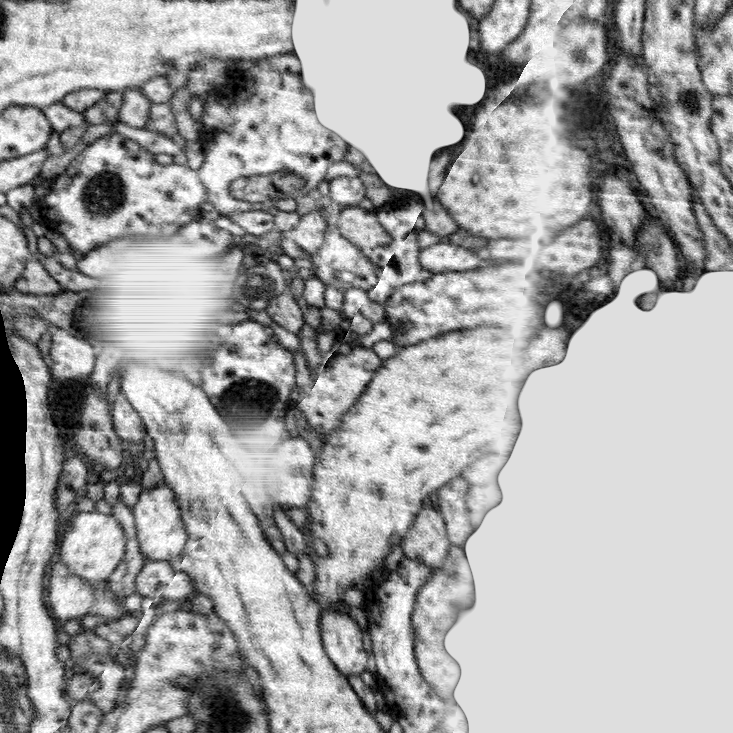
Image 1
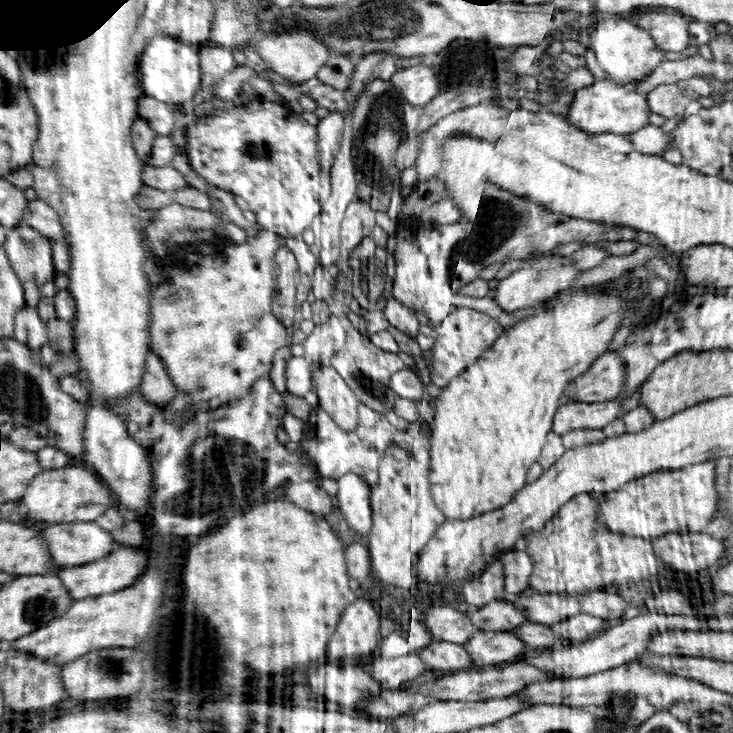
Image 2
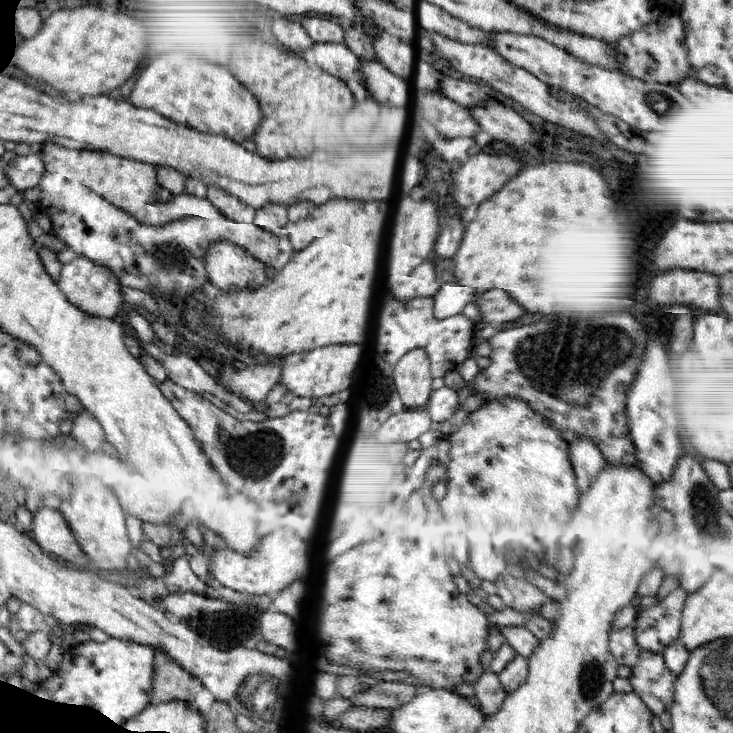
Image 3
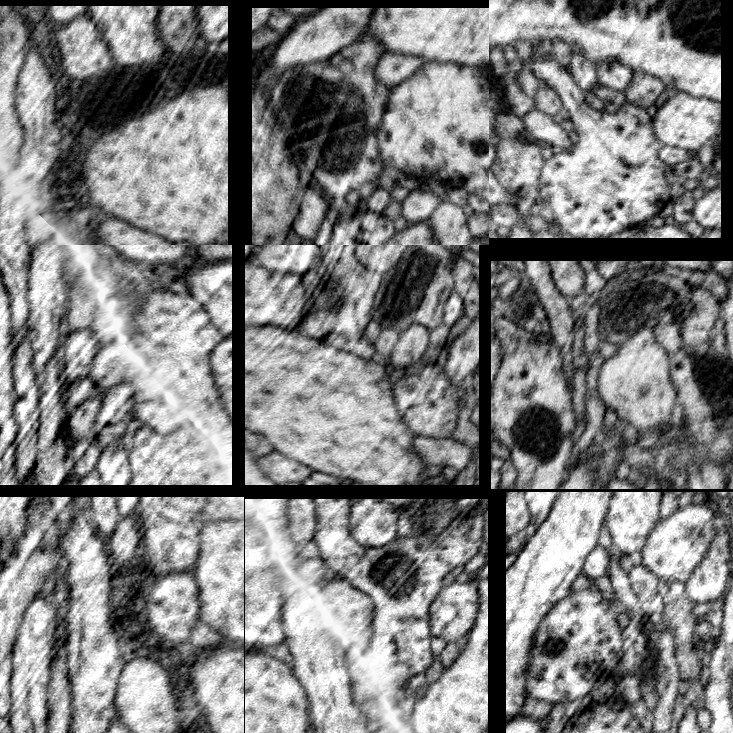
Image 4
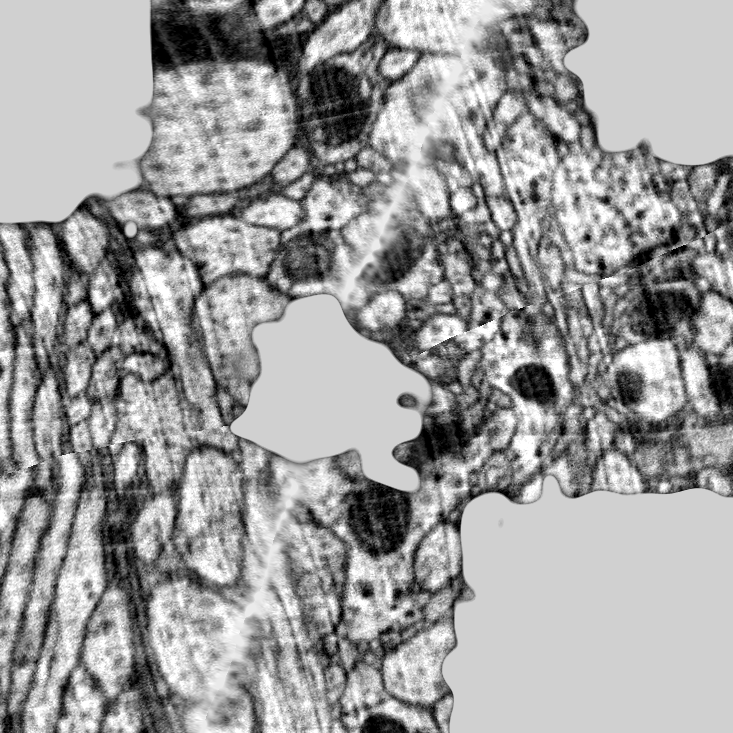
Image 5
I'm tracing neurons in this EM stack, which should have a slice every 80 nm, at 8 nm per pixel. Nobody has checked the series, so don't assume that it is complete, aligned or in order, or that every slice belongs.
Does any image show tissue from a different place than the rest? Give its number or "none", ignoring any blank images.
none

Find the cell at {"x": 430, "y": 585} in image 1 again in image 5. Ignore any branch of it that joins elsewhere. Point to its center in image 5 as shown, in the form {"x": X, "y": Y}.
{"x": 321, "y": 558}

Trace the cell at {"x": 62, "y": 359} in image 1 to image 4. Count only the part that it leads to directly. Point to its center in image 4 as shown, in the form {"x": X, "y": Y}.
{"x": 695, "y": 328}

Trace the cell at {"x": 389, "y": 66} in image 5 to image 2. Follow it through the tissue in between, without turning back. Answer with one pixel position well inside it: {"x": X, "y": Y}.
{"x": 157, "y": 384}

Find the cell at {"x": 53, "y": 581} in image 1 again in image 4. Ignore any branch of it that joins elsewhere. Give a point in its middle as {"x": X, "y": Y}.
{"x": 711, "y": 579}

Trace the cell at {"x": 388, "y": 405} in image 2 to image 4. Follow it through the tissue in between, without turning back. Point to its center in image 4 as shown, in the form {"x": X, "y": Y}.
{"x": 420, "y": 287}

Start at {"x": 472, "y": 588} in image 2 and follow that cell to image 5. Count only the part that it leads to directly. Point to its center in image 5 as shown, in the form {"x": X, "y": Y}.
{"x": 134, "y": 340}

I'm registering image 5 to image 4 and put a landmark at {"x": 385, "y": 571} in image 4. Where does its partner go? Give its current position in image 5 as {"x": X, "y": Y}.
{"x": 370, "y": 513}

